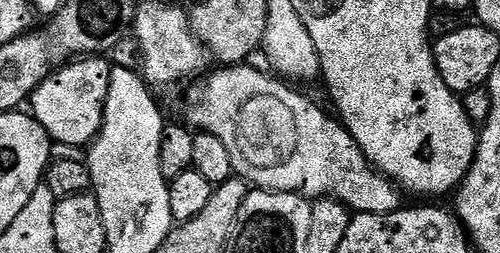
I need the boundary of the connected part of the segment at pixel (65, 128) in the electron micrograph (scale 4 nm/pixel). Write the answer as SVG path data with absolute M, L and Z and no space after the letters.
M82 56L71 60L47 76L30 95L28 106L31 106L32 116L57 145L86 148L102 131L112 69L111 63L106 61L102 56Z

